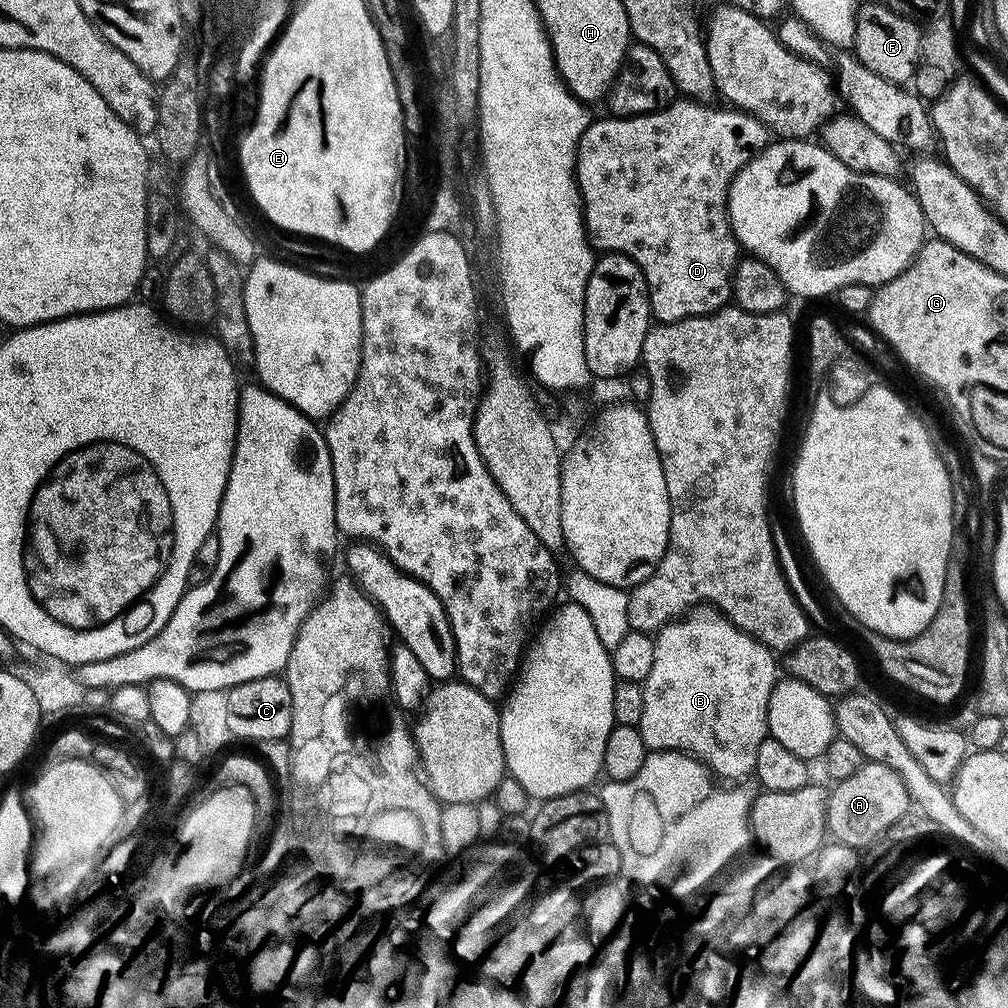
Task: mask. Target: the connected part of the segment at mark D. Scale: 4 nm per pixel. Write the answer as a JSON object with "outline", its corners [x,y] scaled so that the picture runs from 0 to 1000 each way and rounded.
{"outline":[[[676,101],[669,109],[656,115],[646,115],[644,119],[630,119],[627,122],[616,122],[614,125],[595,125],[582,139],[578,152],[578,177],[581,180],[581,190],[585,195],[585,222],[589,227],[592,239],[604,251],[625,256],[641,280],[645,292],[647,312],[652,318],[666,319],[682,313],[695,313],[715,305],[719,301],[722,286],[722,270],[725,268],[728,255],[726,234],[718,219],[718,190],[722,188],[727,173],[737,165],[744,154],[742,135],[730,119],[715,117],[691,102]]]}

